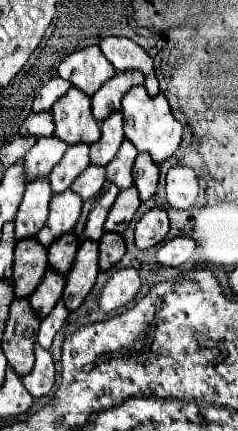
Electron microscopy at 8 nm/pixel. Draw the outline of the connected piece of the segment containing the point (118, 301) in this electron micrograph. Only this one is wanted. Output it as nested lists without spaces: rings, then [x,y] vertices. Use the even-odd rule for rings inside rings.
[[[134,268],[116,270],[100,294],[100,300],[98,300],[100,310],[112,312],[120,306],[126,306],[138,294],[138,290],[140,290],[140,278]]]

